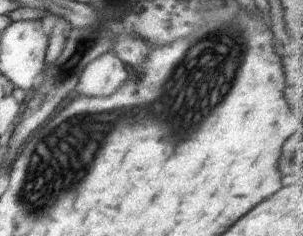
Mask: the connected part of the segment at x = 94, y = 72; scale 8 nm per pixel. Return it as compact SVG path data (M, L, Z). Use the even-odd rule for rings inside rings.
M109 50L85 65L76 90L81 96L113 95L125 83L127 76L129 72L125 63Z

